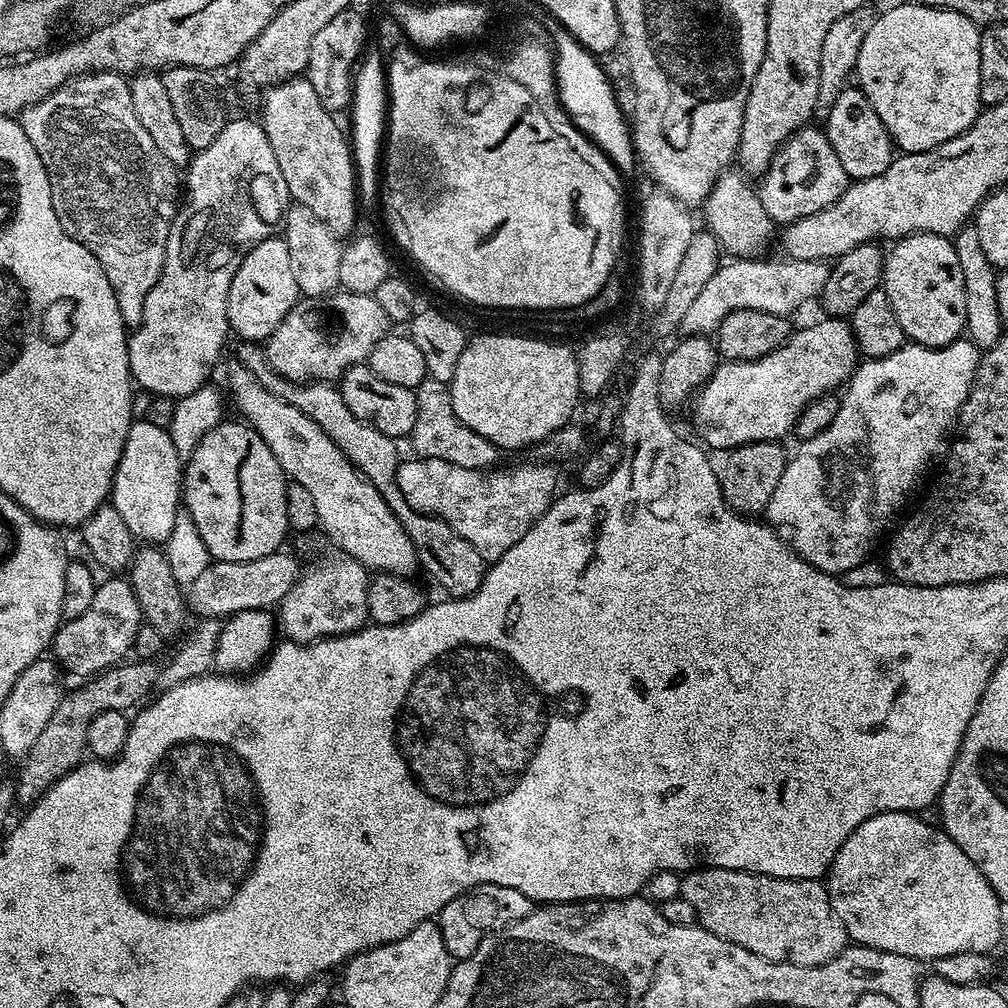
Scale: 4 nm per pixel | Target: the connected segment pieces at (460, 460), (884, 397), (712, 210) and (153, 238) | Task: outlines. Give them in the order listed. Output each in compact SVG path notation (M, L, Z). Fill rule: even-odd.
M423 380L414 389L418 402L418 418L414 422L414 430L410 437L410 443L416 447L415 455L420 458L436 458L442 462L450 462L454 466L463 468L479 468L488 470L499 456L501 449L494 446L482 434L474 434L458 414L454 414L452 399L448 393L448 385L437 380Z
M961 338L953 344L947 344L944 348L931 349L932 364L928 360L923 360L920 356L904 355L865 359L863 362L857 363L855 372L848 379L848 383L840 396L840 409L838 414L834 414L834 422L830 422L830 426L826 426L826 430L822 430L822 434L803 441L796 453L794 451L791 453L788 465L784 468L782 479L778 481L778 486L774 489L774 495L771 496L768 503L767 523L781 533L786 534L791 543L792 551L797 556L801 556L806 562L813 564L819 572L829 572L832 576L840 578L843 577L844 573L854 570L854 566L863 564L865 560L873 555L872 547L875 546L876 539L884 531L886 531L885 533L889 531L888 523L892 519L895 521L901 515L900 507L907 502L908 495L915 490L916 483L923 478L924 471L932 464L932 459L936 455L939 457L945 451L946 437L953 425L957 423L960 408L966 402L972 379L976 373L976 367L980 364L981 355L981 349L977 348L971 340Z
M729 170L719 176L704 199L703 222L717 239L719 247L729 252L732 258L760 258L765 255L768 243L774 240L774 225L766 206L762 206L760 193L755 187L748 188L749 177L736 170Z
M87 72L85 76L76 76L73 80L54 90L48 96L42 98L37 104L31 104L23 112L19 113L18 119L22 130L26 130L26 138L30 138L30 146L38 150L38 158L42 158L42 166L46 166L46 174L50 178L52 187L52 201L54 202L54 214L58 214L58 222L62 222L62 230L74 238L74 242L82 242L86 250L98 258L102 270L106 270L106 278L110 278L110 286L114 290L114 298L118 298L118 310L122 314L125 325L135 326L142 318L142 306L146 304L146 294L154 290L154 282L162 274L164 255L166 254L166 238L170 234L170 226L178 215L176 208L176 172L177 165L162 158L162 150L154 146L154 138L150 138L150 130L145 130L142 122L134 115L134 102L130 102L130 90L128 80L119 72Z

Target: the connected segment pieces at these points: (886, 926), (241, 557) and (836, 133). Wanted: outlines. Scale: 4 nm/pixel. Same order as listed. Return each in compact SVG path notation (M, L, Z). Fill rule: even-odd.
M880 812L876 816L871 816L866 822L862 822L862 826L858 826L854 830L854 834L850 834L850 838L846 838L846 842L842 842L842 846L828 870L826 887L830 906L834 906L834 914L838 914L849 941L852 944L864 944L868 948L877 948L890 954L909 956L921 962L944 960L948 956L963 952L995 953L995 948L999 946L1000 939L1004 936L1004 916L1000 913L1002 902L994 894L990 882L986 882L986 878L982 878L982 870L978 870L978 866L974 866L974 862L970 862L970 858L966 858L966 854L962 854L960 847L935 823L927 824L926 821L920 819L924 818L911 812Z
M227 420L214 425L200 439L196 449L187 453L182 468L182 504L194 526L198 526L198 534L202 534L202 542L206 542L208 556L213 561L250 562L254 558L281 551L283 544L280 543L284 535L289 535L286 490L290 480L278 458L274 458L270 446L266 446L266 442L251 426Z
M849 86L842 94L838 94L834 106L828 110L826 123L828 141L830 146L834 146L834 154L838 154L838 162L842 162L842 170L846 170L849 181L869 180L882 174L882 170L892 164L892 138L886 126L882 126L882 118L874 114L874 106L870 106L866 94L859 87Z

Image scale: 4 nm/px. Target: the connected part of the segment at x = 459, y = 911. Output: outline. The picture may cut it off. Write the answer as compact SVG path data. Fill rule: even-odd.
M479 884L466 888L458 898L454 898L440 911L438 923L442 930L442 942L446 942L446 950L456 960L465 960L482 941L499 932L507 924L518 922L534 911L534 901L526 898L526 894L518 894L518 890L510 890L510 886L494 886Z

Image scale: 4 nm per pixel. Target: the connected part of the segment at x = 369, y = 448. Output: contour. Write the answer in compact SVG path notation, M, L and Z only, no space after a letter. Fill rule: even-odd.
M244 342L239 345L239 363L249 368L256 375L257 380L265 388L290 402L302 414L306 414L323 430L329 438L338 445L342 454L355 466L357 472L362 473L368 481L382 494L382 498L390 506L390 510L402 522L406 534L416 551L416 558L421 569L432 575L432 580L438 587L452 598L469 596L478 590L484 581L486 561L462 534L458 534L445 520L437 516L428 516L425 512L416 512L406 502L396 485L396 469L400 467L402 453L396 449L397 441L391 436L382 434L382 430L374 430L374 426L366 426L354 414L350 414L346 402L342 402L339 387L328 382L313 382L311 384L289 384L287 380L280 379L271 368L266 366L264 353L255 343Z

